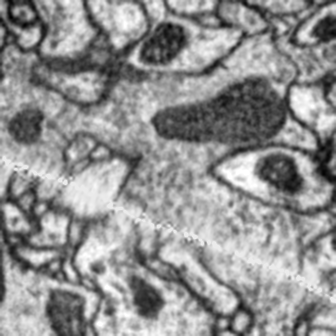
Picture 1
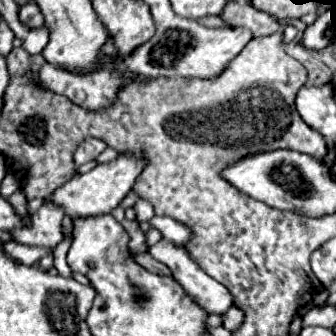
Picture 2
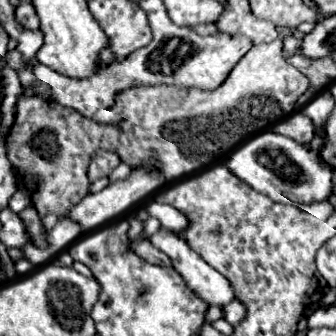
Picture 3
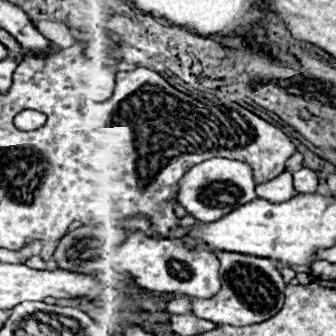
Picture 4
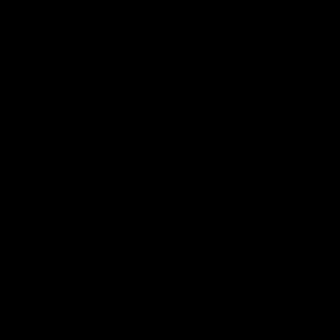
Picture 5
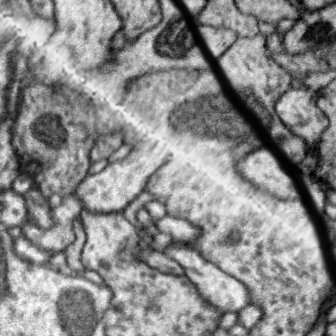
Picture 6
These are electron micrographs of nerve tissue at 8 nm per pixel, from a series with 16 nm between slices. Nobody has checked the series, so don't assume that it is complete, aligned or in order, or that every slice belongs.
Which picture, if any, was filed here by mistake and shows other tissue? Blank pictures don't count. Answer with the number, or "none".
4

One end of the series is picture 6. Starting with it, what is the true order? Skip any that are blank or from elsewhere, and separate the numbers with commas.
6, 3, 2, 1

